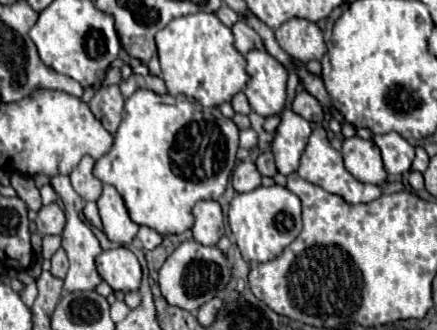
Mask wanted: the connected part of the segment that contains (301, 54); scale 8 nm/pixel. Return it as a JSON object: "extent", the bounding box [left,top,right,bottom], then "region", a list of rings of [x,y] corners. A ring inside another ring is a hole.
{"extent":[276,19,326,63],"region":[[[290,19],[276,29],[278,45],[292,57],[308,63],[312,59],[322,59],[326,53],[326,43],[322,29],[306,19]]]}

